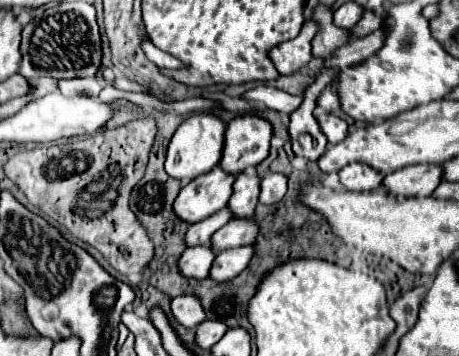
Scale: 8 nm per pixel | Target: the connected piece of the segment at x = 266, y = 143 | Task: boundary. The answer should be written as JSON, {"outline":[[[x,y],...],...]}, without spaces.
{"outline":[[[258,115],[234,117],[226,129],[220,167],[226,173],[238,175],[246,167],[256,167],[270,153],[272,125]]]}

